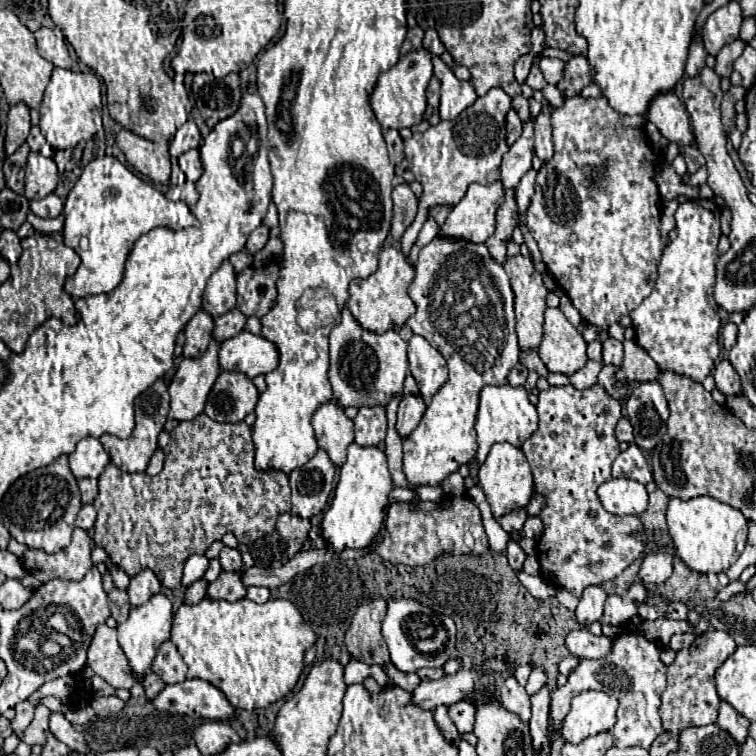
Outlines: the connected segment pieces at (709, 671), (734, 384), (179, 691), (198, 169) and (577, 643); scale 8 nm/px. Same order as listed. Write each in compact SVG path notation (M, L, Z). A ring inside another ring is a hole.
M708 630L702 636L698 636L690 648L684 648L676 654L676 660L668 666L668 686L662 694L660 706L664 732L678 736L682 730L690 726L706 726L716 722L720 698L716 694L714 672L730 654L734 654L734 650L736 644L726 632Z
M722 360L716 364L714 368L714 380L716 380L716 388L728 396L740 396L742 394L742 386L740 386L740 376L734 370L734 366L728 360Z
M200 678L164 686L164 690L152 700L152 706L156 710L208 720L226 720L234 710L218 688Z
M196 148L184 152L184 154L178 158L178 162L180 162L180 168L182 168L182 172L186 174L186 178L192 180L192 182L196 182L196 180L202 176L202 172L204 172L204 164L202 164L200 152L198 152Z
M586 628L574 630L566 638L568 650L578 658L604 658L612 650L612 640L606 636L594 636Z

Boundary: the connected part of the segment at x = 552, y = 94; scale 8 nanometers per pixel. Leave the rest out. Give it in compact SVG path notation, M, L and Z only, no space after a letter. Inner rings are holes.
M548 84L544 90L544 98L552 104L552 106L556 106L556 108L560 108L560 106L564 106L564 96L558 92L558 88L556 86L552 86L552 84Z

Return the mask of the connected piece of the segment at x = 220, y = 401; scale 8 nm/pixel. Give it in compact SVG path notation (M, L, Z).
M238 370L222 372L212 386L206 402L206 414L216 422L240 422L254 410L258 390L254 382Z

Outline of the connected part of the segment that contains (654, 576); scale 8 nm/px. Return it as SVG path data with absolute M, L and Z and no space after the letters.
M658 548L654 554L646 556L640 568L640 578L648 584L664 582L672 572L672 556L670 552Z

